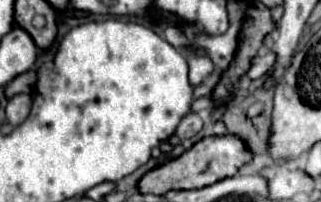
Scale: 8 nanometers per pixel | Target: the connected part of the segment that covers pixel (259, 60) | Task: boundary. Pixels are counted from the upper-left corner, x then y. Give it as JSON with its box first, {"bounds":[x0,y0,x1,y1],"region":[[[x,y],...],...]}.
{"bounds":[245,51,275,79],"region":[[[273,51],[255,55],[255,57],[251,59],[251,67],[249,67],[249,71],[247,71],[245,75],[247,75],[249,79],[259,79],[259,77],[267,75],[273,65],[275,65],[275,53],[273,53]]]}

